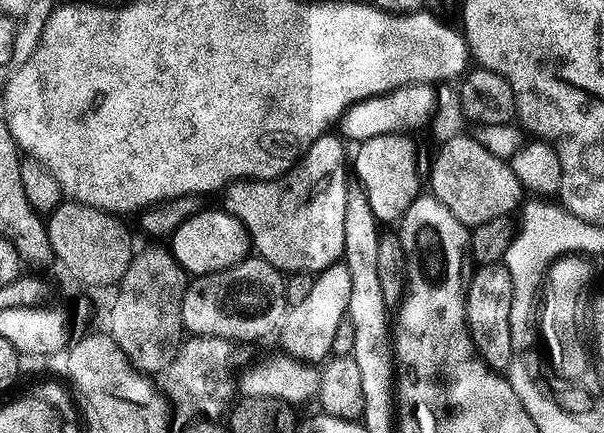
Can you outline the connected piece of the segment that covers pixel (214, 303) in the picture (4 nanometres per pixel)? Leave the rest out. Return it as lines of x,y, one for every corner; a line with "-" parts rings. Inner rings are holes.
249,255
236,265
226,267
217,273
202,273
193,276
184,288
182,295
182,323
189,334
198,337
224,337
227,341
256,341
268,337
279,330
290,308
284,298
284,282
281,270
274,268
269,261
259,255

